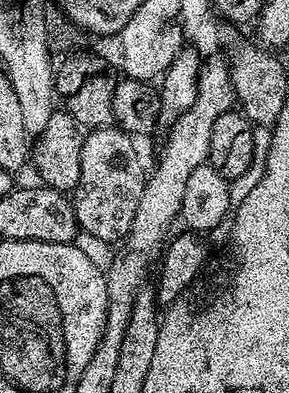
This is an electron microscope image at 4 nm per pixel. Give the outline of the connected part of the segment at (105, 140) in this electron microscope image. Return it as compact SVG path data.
M113 124L110 126L99 126L96 130L87 131L83 135L80 144L80 175L78 176L78 184L74 193L71 195L72 206L76 209L76 224L81 231L84 230L92 238L97 238L100 242L116 242L119 243L121 240L127 238L130 228L134 224L134 212L138 212L138 200L142 200L142 192L144 191L144 183L146 181L146 166L140 163L140 154L136 151L133 135L127 134L124 130L121 130L119 126Z

